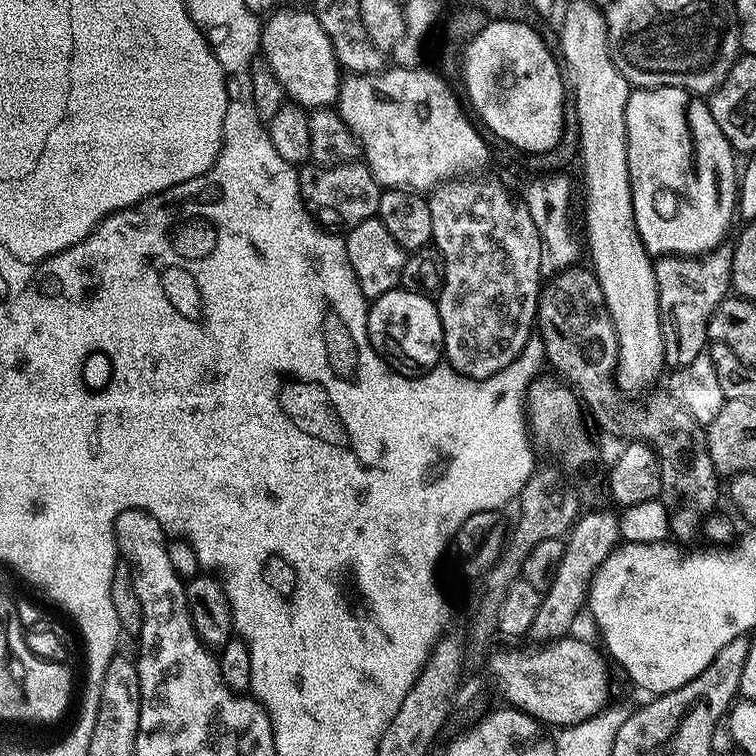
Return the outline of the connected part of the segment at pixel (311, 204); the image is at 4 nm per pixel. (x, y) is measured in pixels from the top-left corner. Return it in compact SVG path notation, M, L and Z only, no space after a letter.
M308 162L299 169L298 175L300 196L307 204L309 212L315 216L316 223L322 228L347 230L358 226L358 222L373 219L378 213L382 185L363 162L329 165Z

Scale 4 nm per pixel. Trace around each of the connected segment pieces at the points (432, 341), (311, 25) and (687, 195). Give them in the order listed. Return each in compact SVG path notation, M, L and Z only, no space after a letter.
M402 286L391 288L371 301L368 337L376 352L397 365L417 364L420 367L417 369L427 370L437 367L444 356L444 331L437 301L431 296L408 292Z
M277 7L263 21L260 29L260 52L291 103L298 104L305 110L327 108L337 103L342 68L336 61L330 38L312 10L303 12L300 8Z
M636 88L629 91L626 102L626 134L630 137L628 177L634 202L634 222L638 226L638 234L649 256L653 258L664 255L697 256L717 247L732 224L732 215L735 217L738 212L738 164L736 168L738 156L726 134L722 134L718 122L714 122L707 103L684 88Z

